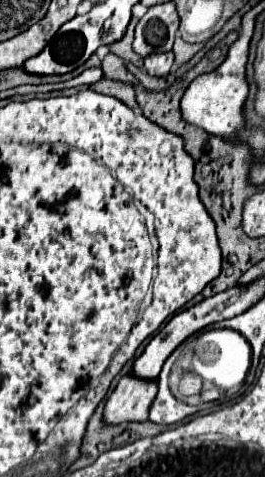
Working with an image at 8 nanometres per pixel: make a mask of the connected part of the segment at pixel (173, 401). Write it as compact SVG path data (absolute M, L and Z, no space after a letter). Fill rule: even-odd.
M170 363L162 369L160 377L158 377L158 395L152 403L152 409L150 409L150 421L154 423L160 423L160 425L172 425L172 423L178 423L182 421L184 417L192 415L194 413L194 405L188 405L188 403L182 403L178 401L172 391L170 391L170 385L168 385L168 375L170 375Z

